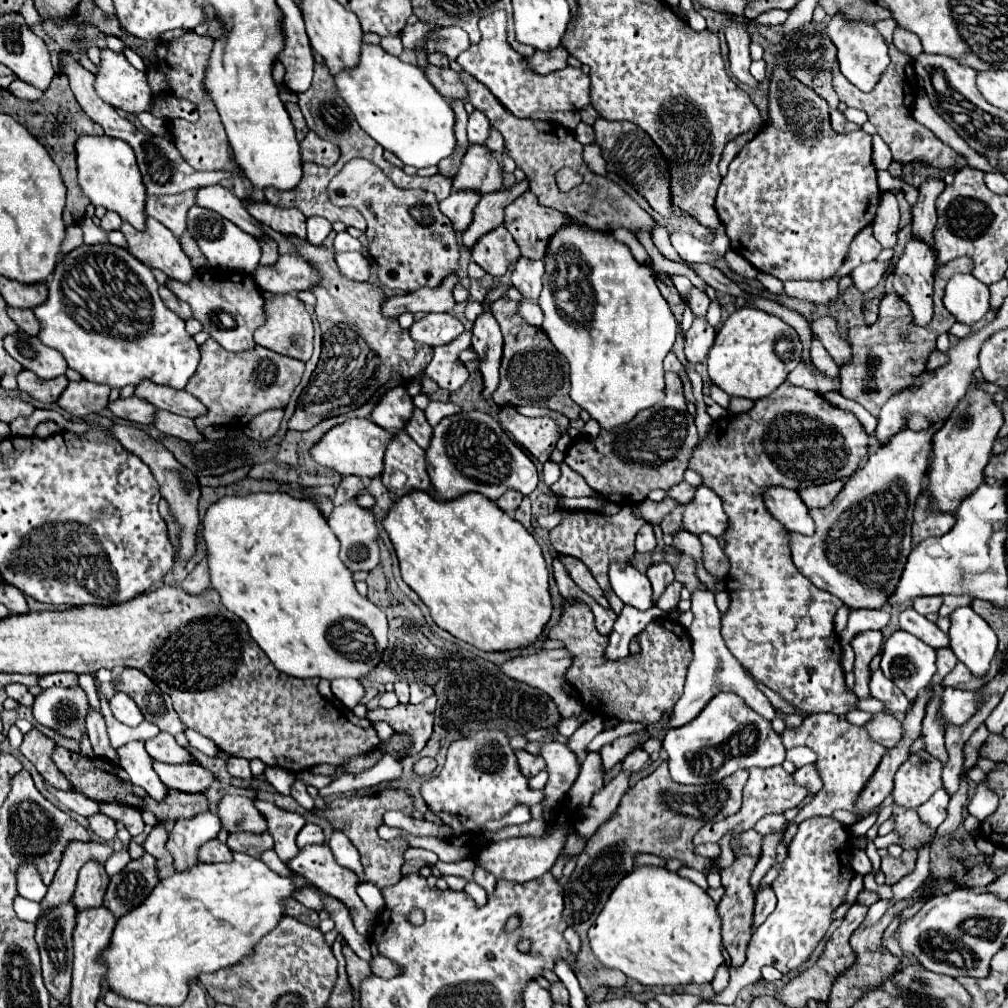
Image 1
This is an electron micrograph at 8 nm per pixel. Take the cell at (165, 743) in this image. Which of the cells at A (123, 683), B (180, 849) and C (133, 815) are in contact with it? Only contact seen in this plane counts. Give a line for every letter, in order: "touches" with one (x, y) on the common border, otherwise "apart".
A: touches (168, 733)
B: apart
C: apart

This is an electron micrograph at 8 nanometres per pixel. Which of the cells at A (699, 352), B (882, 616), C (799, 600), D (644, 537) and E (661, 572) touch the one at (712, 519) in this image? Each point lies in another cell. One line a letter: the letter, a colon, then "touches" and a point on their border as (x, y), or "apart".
A: apart
B: apart
C: touches (722, 506)
D: apart
E: apart

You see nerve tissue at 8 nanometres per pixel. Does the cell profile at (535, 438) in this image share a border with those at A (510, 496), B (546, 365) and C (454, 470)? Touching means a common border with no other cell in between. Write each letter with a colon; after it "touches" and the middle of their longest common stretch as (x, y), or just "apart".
A: apart
B: touches (507, 402)
C: touches (511, 438)

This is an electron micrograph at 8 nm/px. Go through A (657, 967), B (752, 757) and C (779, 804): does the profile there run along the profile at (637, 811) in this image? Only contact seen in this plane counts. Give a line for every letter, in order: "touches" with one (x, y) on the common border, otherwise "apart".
A: touches (592, 924)
B: touches (701, 783)
C: touches (724, 818)

